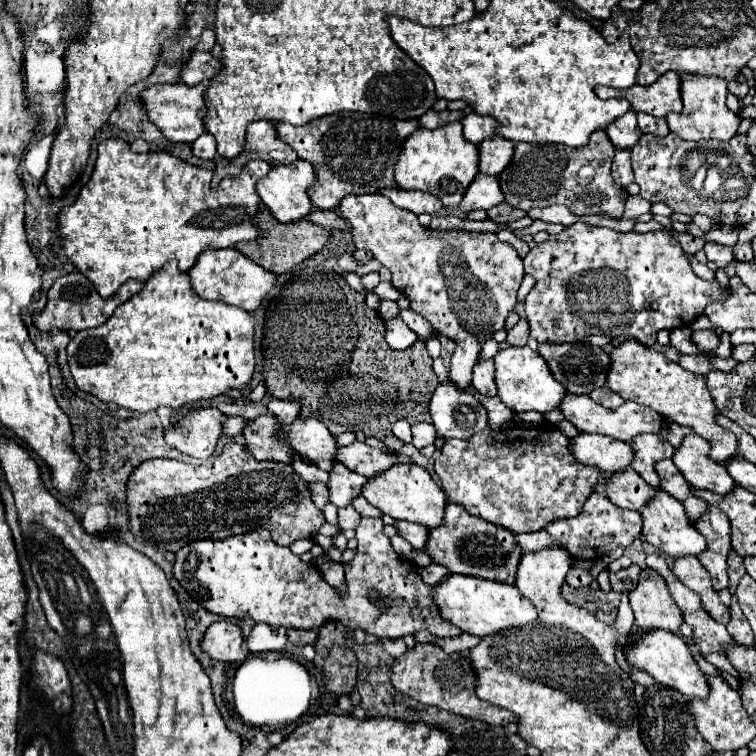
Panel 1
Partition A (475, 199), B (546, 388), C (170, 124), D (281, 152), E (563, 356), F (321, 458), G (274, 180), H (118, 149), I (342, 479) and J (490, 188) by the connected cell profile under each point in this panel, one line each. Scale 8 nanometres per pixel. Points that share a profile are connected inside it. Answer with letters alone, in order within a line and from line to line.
A J
B
C
D
E
F
G
H
I

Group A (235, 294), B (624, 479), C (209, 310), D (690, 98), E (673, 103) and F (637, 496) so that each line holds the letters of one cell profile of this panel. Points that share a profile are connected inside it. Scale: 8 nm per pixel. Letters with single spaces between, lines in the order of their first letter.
A
B F
C
D
E

